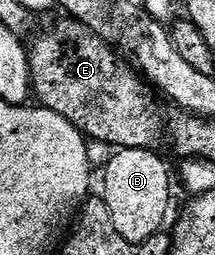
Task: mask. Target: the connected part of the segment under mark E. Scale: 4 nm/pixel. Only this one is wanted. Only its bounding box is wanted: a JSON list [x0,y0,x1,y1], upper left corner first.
[28,17,162,150]

